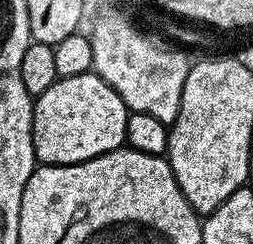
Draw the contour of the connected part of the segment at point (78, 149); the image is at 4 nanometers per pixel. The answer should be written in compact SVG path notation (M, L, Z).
M87 73L58 79L34 99L32 141L35 160L42 165L68 165L115 151L126 143L127 114L116 89L99 75Z

